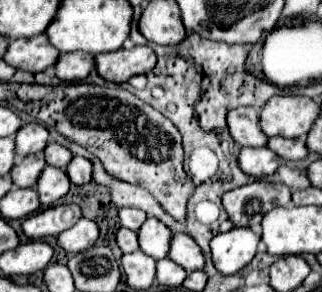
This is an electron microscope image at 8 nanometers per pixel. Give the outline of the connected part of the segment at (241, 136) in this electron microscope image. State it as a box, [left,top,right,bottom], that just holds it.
[225,106,267,146]

